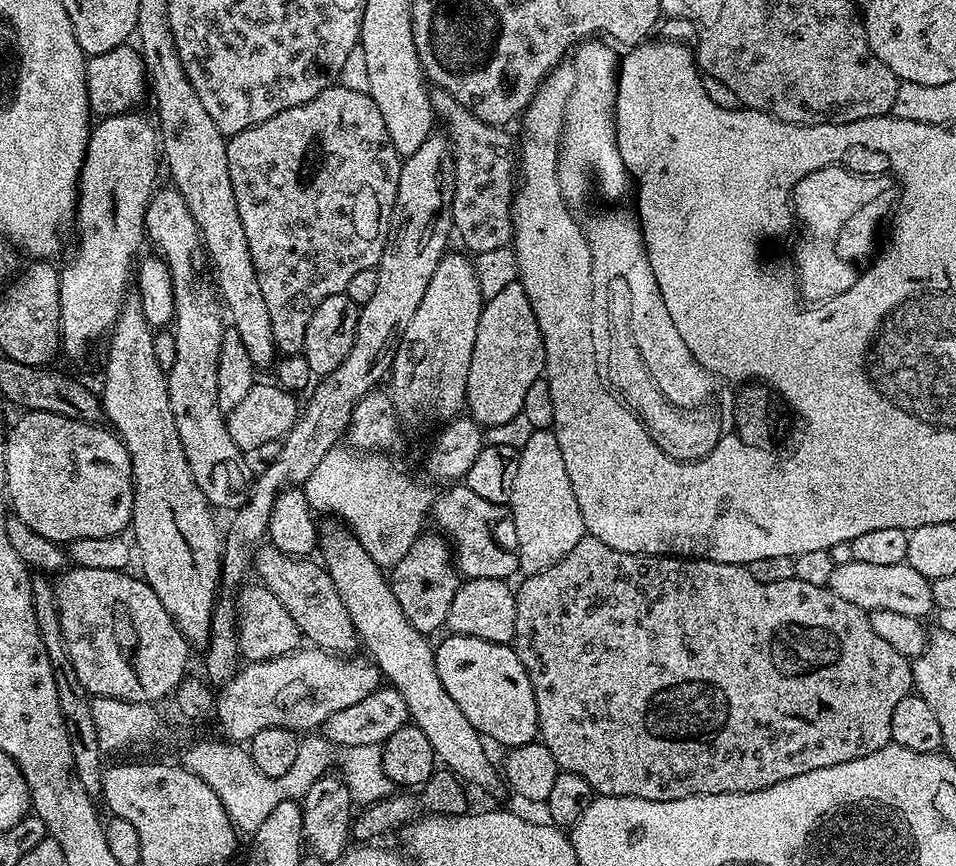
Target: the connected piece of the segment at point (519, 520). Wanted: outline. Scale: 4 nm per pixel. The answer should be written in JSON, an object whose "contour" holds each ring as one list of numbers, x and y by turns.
{"contour":[[532,430,527,434,528,441,519,445,518,475,510,507,518,530,520,566,531,574,554,566,554,562,578,546,586,533,582,510,578,510,578,498,574,498,574,486,570,486,570,474,566,474,566,462,562,459,555,431]]}

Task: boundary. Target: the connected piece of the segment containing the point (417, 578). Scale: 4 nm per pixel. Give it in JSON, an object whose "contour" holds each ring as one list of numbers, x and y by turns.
{"contour":[[435,535,417,536,414,546,410,546,410,554,406,554,402,562,390,569,390,583,394,598,398,598,398,606,402,606,402,614,406,614,414,630,425,634,433,634,432,632,447,625,450,602,454,602,454,594,462,583,462,577,454,563,454,553,447,539,443,535]]}

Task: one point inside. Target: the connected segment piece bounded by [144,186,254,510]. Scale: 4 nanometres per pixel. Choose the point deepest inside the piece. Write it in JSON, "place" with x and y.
{"place":[218,465]}

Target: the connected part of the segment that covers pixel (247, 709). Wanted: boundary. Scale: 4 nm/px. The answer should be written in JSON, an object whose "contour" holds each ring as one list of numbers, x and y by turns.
{"contour":[[301,646,273,660,245,663,219,689,214,720,232,742,248,742,259,731,270,727,288,728,297,734,319,729,330,714,362,702,362,698,381,687,380,670,371,659,354,659,320,647]]}

